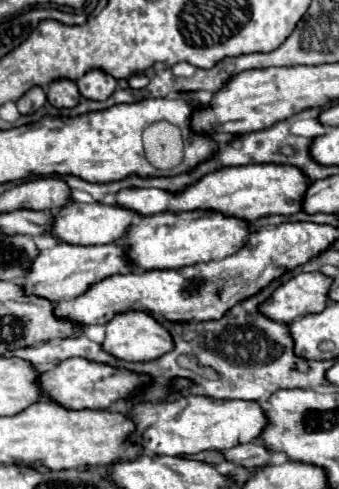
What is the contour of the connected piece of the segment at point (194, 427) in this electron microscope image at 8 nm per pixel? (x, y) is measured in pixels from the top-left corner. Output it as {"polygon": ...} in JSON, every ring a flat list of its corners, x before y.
{"polygon":[[178,396,168,404,138,404,130,408,128,416,136,422,136,432,130,436,134,442,142,444,146,450,164,456,182,456,196,454,202,450,228,450,238,444,246,444,258,438,258,432,266,428,266,416,262,416,262,406,254,404,254,400,210,400,210,396]]}

